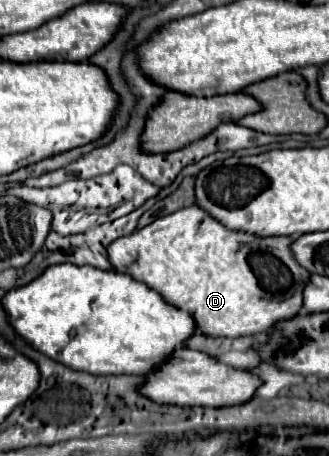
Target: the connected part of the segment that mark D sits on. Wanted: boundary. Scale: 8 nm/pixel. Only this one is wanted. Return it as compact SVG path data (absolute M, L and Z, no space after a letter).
M190 206L174 214L156 218L152 224L114 240L108 246L108 262L114 272L124 272L132 276L136 282L142 282L148 288L156 290L170 306L188 312L194 318L196 330L200 330L204 336L212 338L250 336L268 332L270 326L276 322L276 318L290 318L290 314L298 314L302 308L302 286L308 282L306 270L302 270L290 256L290 266L282 264L282 270L276 270L272 278L274 288L264 290L258 284L258 278L254 276L246 260L248 254L256 250L250 248L250 244L258 240L260 240L258 236L228 230L206 212L202 220L202 210L198 210L198 206Z

